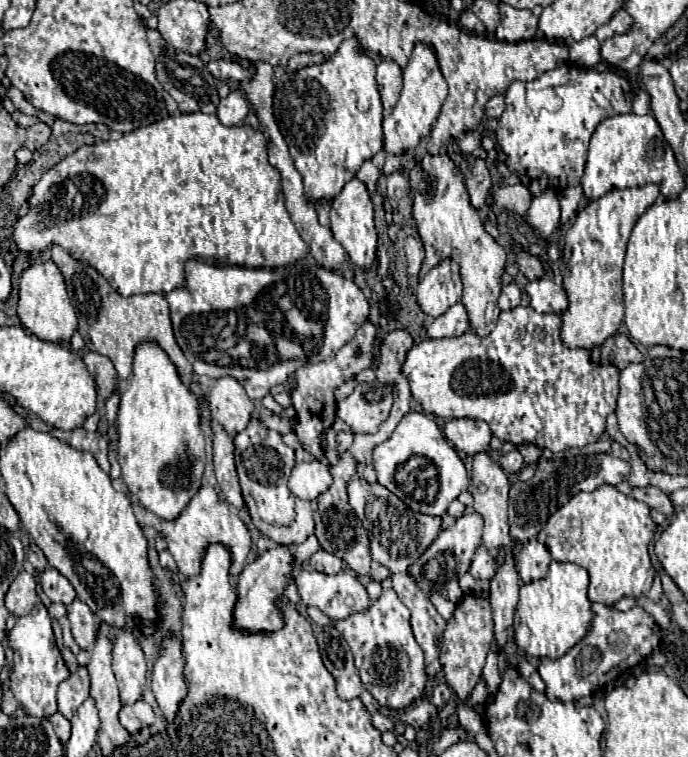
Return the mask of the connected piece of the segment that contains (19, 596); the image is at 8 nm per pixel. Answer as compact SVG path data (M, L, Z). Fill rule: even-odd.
M20 571L18 577L12 581L8 593L6 593L6 609L16 615L28 615L32 611L32 607L36 605L36 579L34 575Z

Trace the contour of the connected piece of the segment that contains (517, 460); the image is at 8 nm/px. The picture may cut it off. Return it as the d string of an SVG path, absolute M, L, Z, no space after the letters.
M514 449L514 451L510 451L510 453L504 453L504 455L502 455L500 465L502 465L502 469L504 469L506 473L518 473L518 471L522 469L524 461L522 461L522 455Z

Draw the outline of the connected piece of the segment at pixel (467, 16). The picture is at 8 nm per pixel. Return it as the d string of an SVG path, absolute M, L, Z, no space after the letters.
M468 9L468 11L464 11L462 15L460 15L460 25L466 29L466 31L472 31L472 33L486 33L486 27L484 27L484 23Z

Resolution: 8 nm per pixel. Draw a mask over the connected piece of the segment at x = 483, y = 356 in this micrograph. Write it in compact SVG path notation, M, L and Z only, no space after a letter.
M514 307L510 311L502 311L500 313L498 323L496 323L494 331L488 337L480 337L474 331L468 331L468 333L460 335L460 337L424 339L424 341L420 341L418 345L414 345L408 351L404 367L402 367L402 373L408 377L408 383L410 383L410 389L412 389L412 397L422 405L424 411L428 411L428 413L432 413L436 417L442 417L442 419L464 419L464 417L468 417L468 419L476 419L476 421L486 421L494 437L498 437L502 443L510 441L516 447L520 447L520 445L536 445L540 449L550 449L552 453L560 453L560 451L566 451L566 449L572 449L572 447L584 447L588 443L598 441L598 437L606 429L606 417L616 411L620 371L618 371L618 367L614 363L596 363L596 361L592 361L588 349L568 349L562 343L562 339L560 339L560 327L562 327L562 319L556 313L540 315L532 307Z

